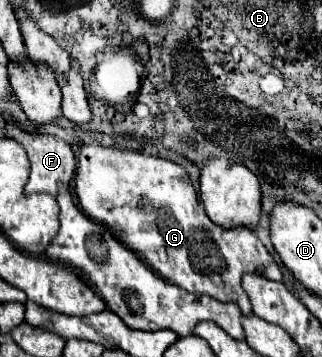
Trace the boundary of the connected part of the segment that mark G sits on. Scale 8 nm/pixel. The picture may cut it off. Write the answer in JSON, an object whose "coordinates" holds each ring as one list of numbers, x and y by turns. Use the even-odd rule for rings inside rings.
{"coordinates":[[83,144,75,170,75,192,81,208,89,218,107,226,115,238,119,238,129,250,133,250,141,260,145,260,161,278,187,292,209,294,211,298,221,302,235,302,241,312,249,314,251,302,241,286,241,276,245,272,255,272,271,280,283,280,279,266,259,242,253,230,217,228,217,224,209,220,205,208,197,200,197,192,191,186,187,172,171,160,145,156,139,150,121,150,117,146]]}

